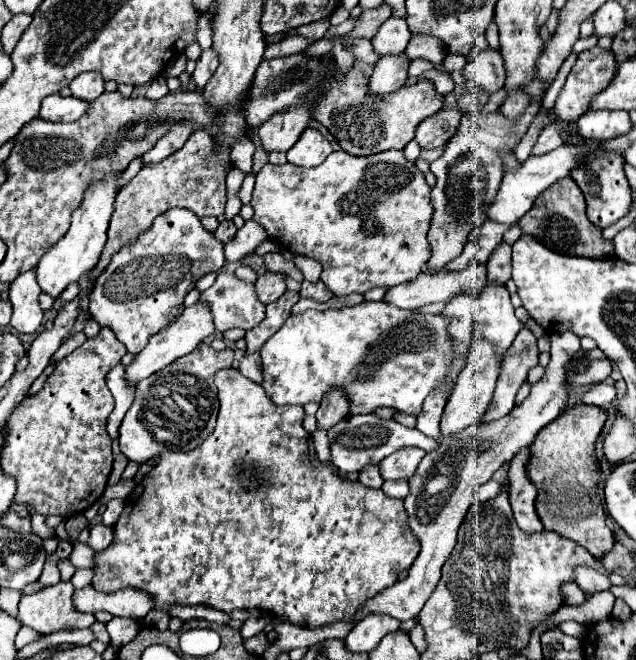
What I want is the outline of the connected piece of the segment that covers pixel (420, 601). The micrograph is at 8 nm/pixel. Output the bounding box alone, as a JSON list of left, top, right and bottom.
[354,332,580,622]

